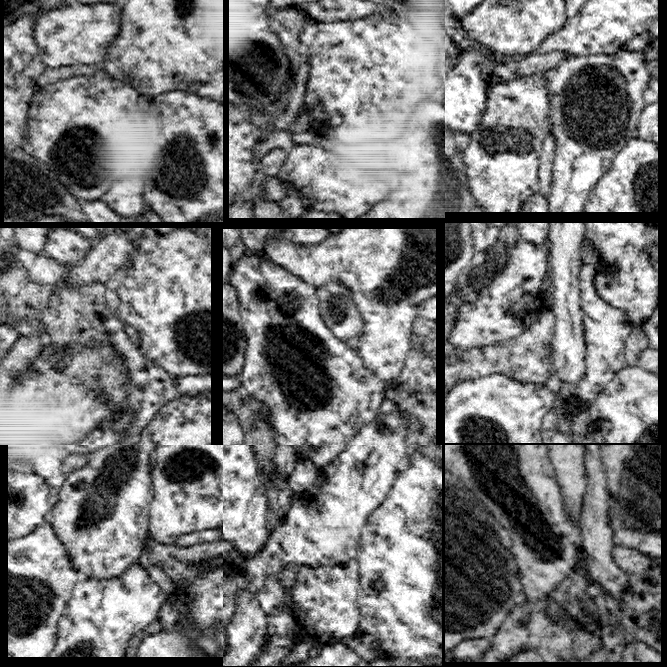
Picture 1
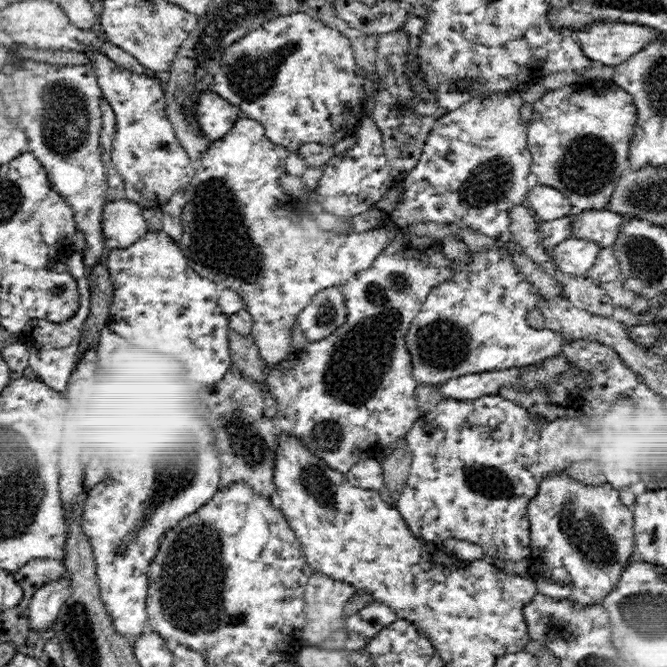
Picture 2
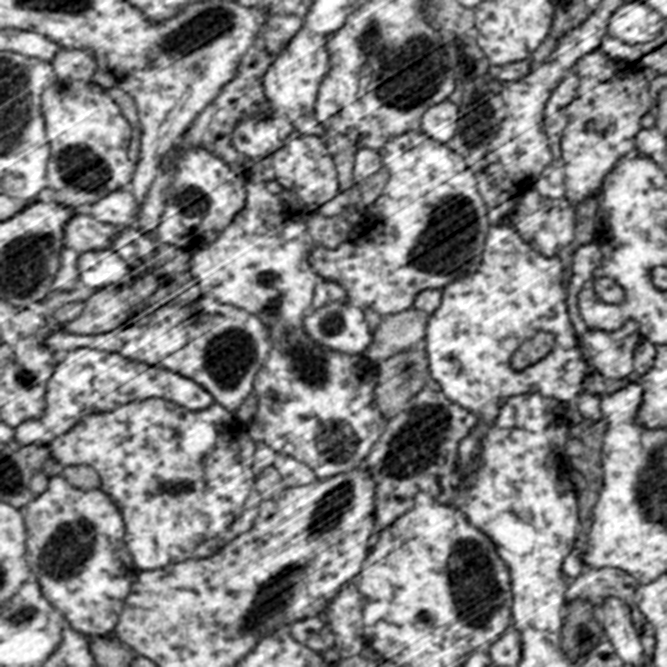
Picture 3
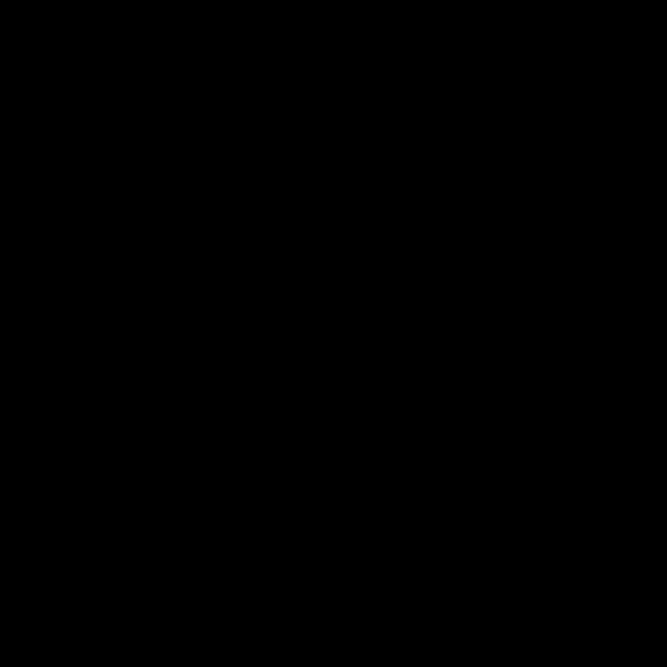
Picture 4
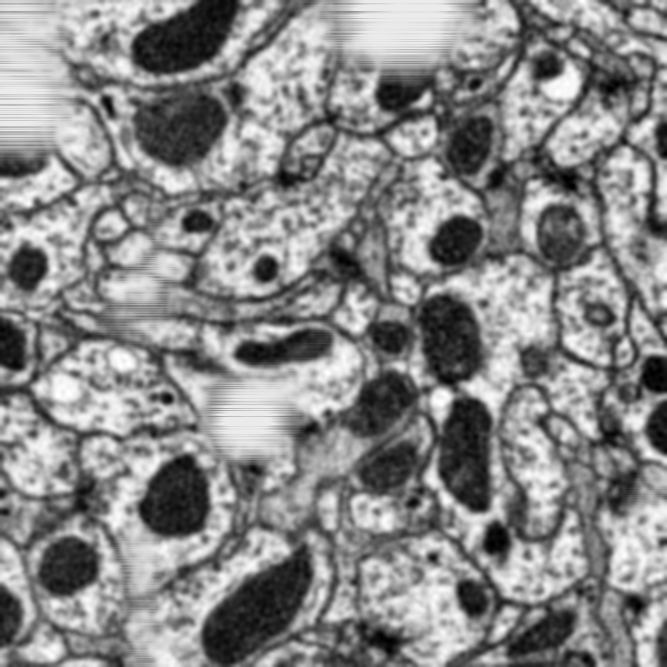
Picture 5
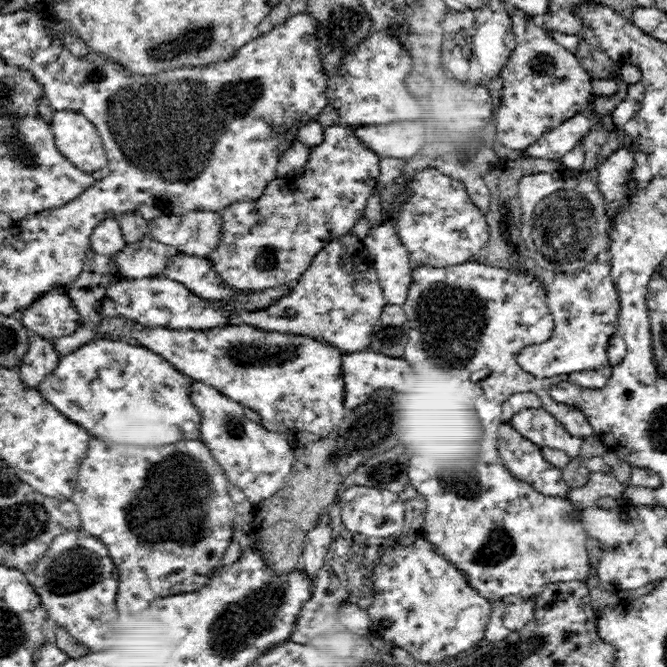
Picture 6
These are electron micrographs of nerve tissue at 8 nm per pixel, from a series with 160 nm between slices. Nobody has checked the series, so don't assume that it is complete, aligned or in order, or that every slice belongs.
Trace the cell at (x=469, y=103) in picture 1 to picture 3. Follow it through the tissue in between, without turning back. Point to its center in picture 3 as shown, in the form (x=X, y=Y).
(x=441, y=121)

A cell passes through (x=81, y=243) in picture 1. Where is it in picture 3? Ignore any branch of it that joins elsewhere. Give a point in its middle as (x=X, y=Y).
(x=103, y=269)

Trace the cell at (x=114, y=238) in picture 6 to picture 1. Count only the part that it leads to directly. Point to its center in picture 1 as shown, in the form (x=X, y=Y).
(x=126, y=197)

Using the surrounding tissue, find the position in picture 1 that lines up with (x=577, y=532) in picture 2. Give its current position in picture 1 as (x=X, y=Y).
(x=97, y=521)

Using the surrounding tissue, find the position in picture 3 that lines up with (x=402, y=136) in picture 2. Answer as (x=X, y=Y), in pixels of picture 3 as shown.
(x=264, y=136)

